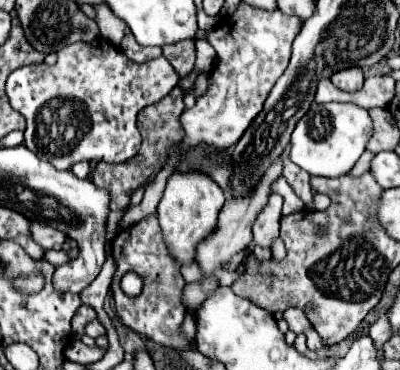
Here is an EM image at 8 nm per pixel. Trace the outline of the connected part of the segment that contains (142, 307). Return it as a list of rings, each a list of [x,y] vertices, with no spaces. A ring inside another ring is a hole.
[[[150,215],[144,221],[128,227],[128,229],[122,229],[116,235],[116,239],[112,239],[112,257],[116,261],[112,293],[114,293],[114,301],[116,301],[116,311],[122,319],[122,323],[126,327],[130,327],[132,331],[146,335],[148,339],[154,339],[156,343],[172,347],[176,351],[192,349],[194,341],[186,339],[186,335],[182,331],[182,323],[184,323],[184,315],[186,315],[186,309],[182,305],[182,289],[186,283],[180,275],[180,265],[176,265],[174,259],[170,259],[170,253],[160,235],[156,215]],[[128,271],[134,271],[136,275],[146,279],[146,287],[136,297],[128,297],[120,289],[120,279]]]

